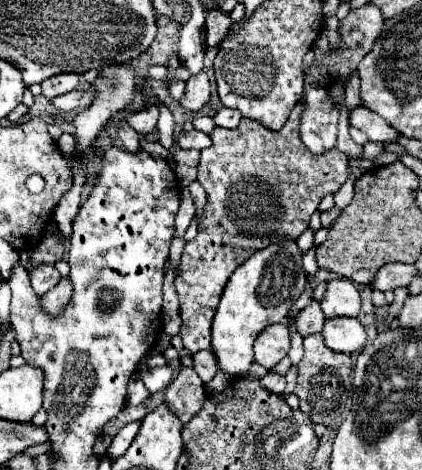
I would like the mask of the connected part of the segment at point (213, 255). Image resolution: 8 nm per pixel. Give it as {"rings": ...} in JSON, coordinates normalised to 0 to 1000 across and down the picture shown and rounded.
{"rings":[[[713,217],[685,243],[680,264],[661,281],[637,281],[633,272],[618,272],[618,264],[609,264],[604,255],[576,251],[557,277],[509,272],[500,281],[505,311],[476,319],[472,387],[491,409],[491,443],[472,468],[467,502],[453,515],[443,515],[434,532],[429,570],[424,570],[429,587],[415,591],[415,613],[424,626],[429,677],[434,677],[424,711],[434,715],[434,736],[448,745],[448,753],[476,740],[500,745],[495,698],[524,621],[543,587],[600,540],[600,528],[604,536],[614,536],[647,515],[671,515],[675,506],[704,511],[713,494],[723,494],[723,485],[732,481],[737,455],[751,447],[761,421],[775,413],[794,413],[822,383],[827,370],[822,332],[813,332],[803,319],[770,323],[770,332],[742,332],[704,289],[709,251],[713,251]]]}

